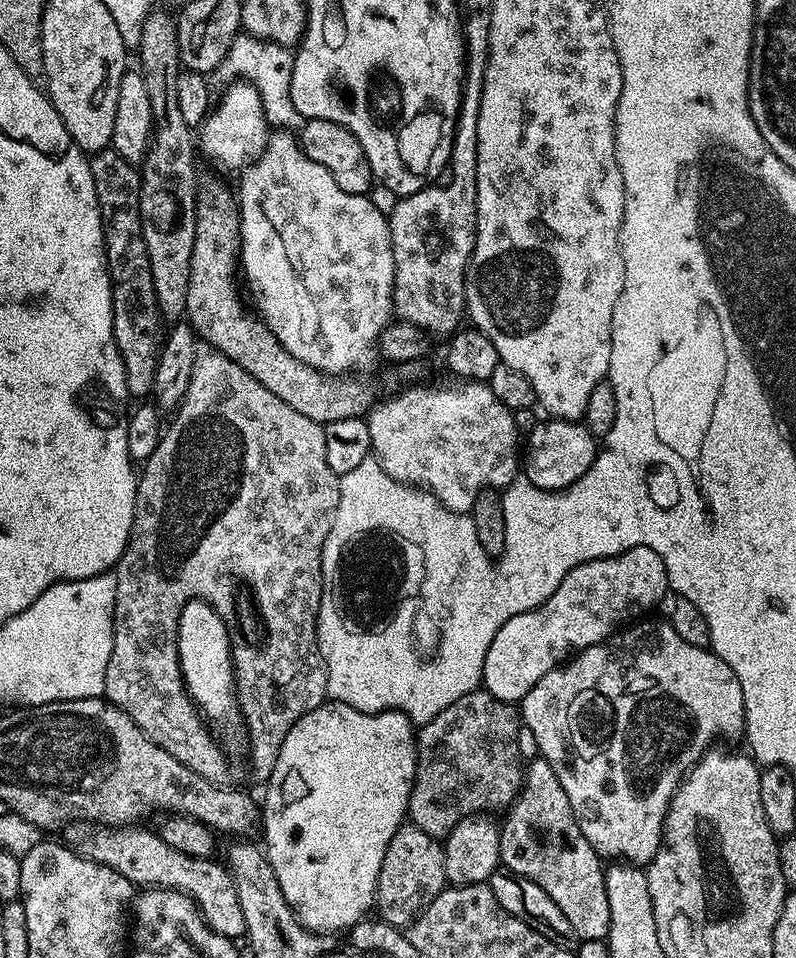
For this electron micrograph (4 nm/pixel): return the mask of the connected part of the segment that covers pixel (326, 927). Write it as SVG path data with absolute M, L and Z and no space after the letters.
M325 702L319 704L307 712L286 734L282 742L282 750L276 759L274 770L266 782L268 788L264 792L264 804L262 800L262 832L264 828L263 851L268 858L268 865L274 872L274 878L278 880L278 886L282 890L282 898L292 908L292 913L303 928L317 934L339 934L353 928L359 921L365 919L373 911L376 899L376 883L378 882L378 870L382 866L382 858L386 854L386 846L390 838L405 823L408 810L408 799L412 783L416 777L416 732L414 725L406 714L401 712L359 712L350 706L339 702Z

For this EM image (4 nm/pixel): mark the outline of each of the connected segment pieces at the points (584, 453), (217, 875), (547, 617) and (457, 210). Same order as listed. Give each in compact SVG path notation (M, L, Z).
M544 418L537 423L536 429L526 436L528 449L522 452L522 472L530 483L538 486L547 492L560 492L564 488L569 488L596 460L598 451L597 437L590 434L590 430L583 424L574 420L557 420L555 418Z
M92 826L89 832L80 836L78 851L81 856L105 864L110 870L122 874L134 886L155 886L158 888L175 888L177 892L186 894L196 904L197 910L206 923L218 934L229 938L243 937L246 918L242 918L242 906L238 902L236 887L229 876L227 869L220 863L215 864L215 859L194 858L190 854L182 854L174 850L174 846L166 846L166 842L155 831L147 832L144 826Z
M634 546L617 556L587 560L574 566L574 570L570 570L566 578L562 578L550 598L546 598L529 612L510 618L504 623L502 630L494 634L494 642L490 642L490 650L486 650L483 691L490 693L496 700L523 701L524 696L534 690L536 683L546 673L560 667L576 653L585 652L590 646L607 640L621 626L643 617L640 616L643 612L655 609L668 591L668 575L662 558L658 558L658 554L654 554L654 550L646 546Z
M471 139L453 143L452 158L450 161L450 173L452 177L448 180L445 188L436 188L440 186L429 186L423 188L420 192L415 192L409 196L397 199L396 205L393 206L392 212L387 213L388 229L390 230L390 242L394 250L394 290L392 291L392 307L395 315L399 317L403 323L413 324L413 326L421 328L429 337L444 336L451 337L452 333L461 327L462 321L466 316L464 306L464 275L468 272L468 260L472 256L474 250L474 242L476 241L476 150Z

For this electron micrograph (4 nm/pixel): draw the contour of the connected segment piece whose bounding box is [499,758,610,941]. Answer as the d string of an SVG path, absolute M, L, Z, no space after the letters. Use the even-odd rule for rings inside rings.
M537 758L527 765L524 774L524 783L520 786L520 793L516 795L510 807L507 809L504 824L499 825L500 830L500 863L507 871L530 878L530 882L534 882L538 886L542 886L542 890L546 890L546 894L550 894L550 898L554 898L554 906L558 906L558 910L562 910L562 914L566 914L566 918L570 921L570 926L574 926L574 934L577 941L582 940L604 940L610 930L610 902L606 902L606 884L604 882L605 865L602 863L602 857L595 852L590 846L590 842L586 842L586 838L582 834L582 830L578 826L578 822L574 818L574 810L570 810L570 798L566 798L566 790L562 790L562 782L558 782L558 774L554 774L554 770L542 758Z

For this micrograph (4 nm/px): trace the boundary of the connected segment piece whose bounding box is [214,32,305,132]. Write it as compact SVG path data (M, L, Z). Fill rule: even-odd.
M240 33L227 51L226 58L216 68L214 78L224 84L243 80L259 92L264 115L269 127L279 131L298 132L304 125L304 116L298 114L290 97L290 78L292 77L293 55L285 45L273 45L254 39L247 33Z

